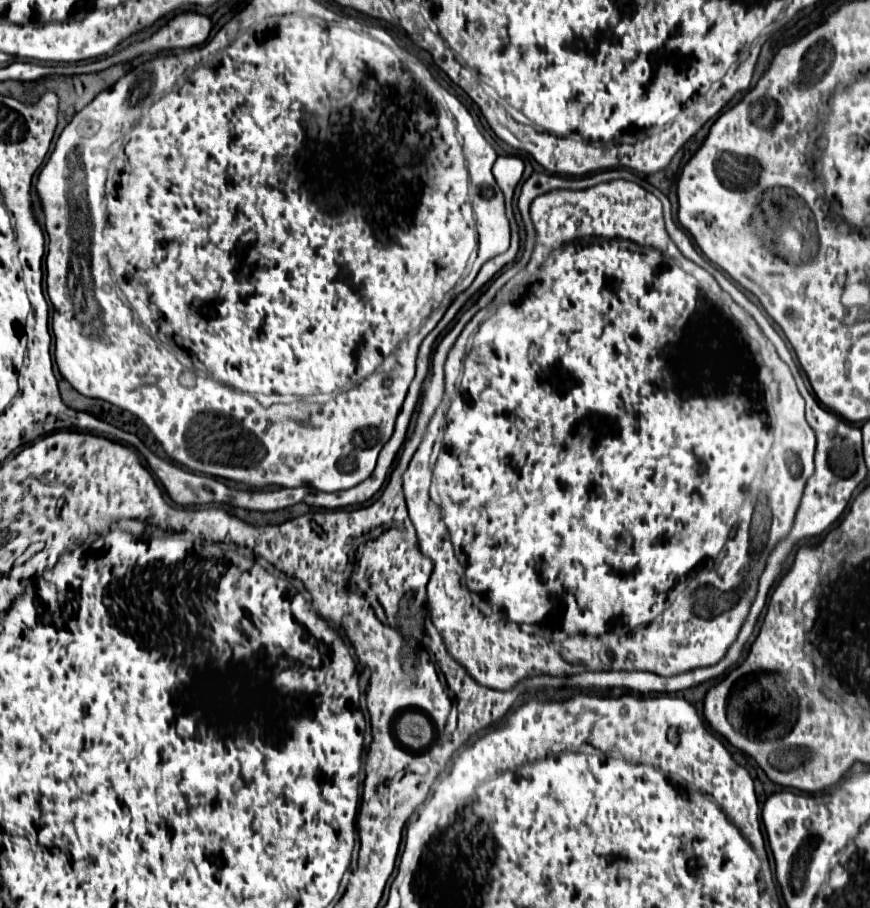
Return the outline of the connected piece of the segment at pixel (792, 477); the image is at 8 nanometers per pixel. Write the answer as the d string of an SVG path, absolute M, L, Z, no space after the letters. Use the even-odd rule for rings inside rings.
M612 180L612 182L604 182L604 184L598 184L598 186L592 186L592 188L586 188L586 190L552 190L552 192L546 192L542 196L538 196L534 202L532 202L532 208L530 208L530 216L532 216L532 222L534 222L534 228L536 228L536 246L534 246L534 252L532 252L532 258L526 265L524 270L521 270L518 275L515 275L510 281L508 281L504 287L497 293L493 301L482 310L478 311L475 316L467 323L460 336L456 340L454 346L450 350L445 366L445 387L448 392L448 380L446 376L456 376L462 380L460 382L460 388L456 390L456 398L452 398L452 402L446 402L446 426L444 426L444 434L442 434L442 442L444 442L444 450L438 454L436 458L436 464L432 464L430 456L432 456L432 448L436 444L436 438L438 434L436 432L428 432L428 427L424 436L426 436L426 442L421 442L417 451L415 452L412 460L410 461L410 468L406 470L404 474L404 494L406 494L406 504L408 504L408 512L410 512L410 520L418 532L418 542L420 542L420 550L432 558L434 562L434 572L430 576L430 582L428 582L428 600L430 600L430 608L432 608L432 622L434 626L438 628L438 632L442 634L444 638L444 644L448 648L448 652L454 656L456 662L460 662L468 674L480 682L482 686L488 686L488 688L494 688L494 690L512 690L516 684L520 684L524 678L530 678L530 676L540 676L540 674L548 674L548 676L558 676L558 678L564 678L564 676L574 676L574 674L582 674L582 672L600 672L600 670L642 670L642 672L654 672L658 676L674 676L674 674L680 674L680 672L688 672L688 670L694 670L694 668L702 668L702 666L712 666L716 664L728 650L728 644L732 644L736 640L736 634L750 610L750 602L756 594L756 586L758 586L758 578L764 570L764 564L766 564L766 556L772 552L772 548L778 544L780 538L784 538L784 534L788 534L790 526L792 526L792 518L798 510L798 504L800 504L800 498L802 498L802 492L804 492L804 482L808 480L808 476L812 476L812 470L814 470L814 454L800 454L800 450L796 450L796 446L800 446L800 440L808 442L808 446L816 446L816 438L812 438L812 428L808 426L806 418L804 418L804 398L800 396L800 392L797 390L795 380L789 367L779 358L772 344L764 336L760 328L756 326L756 322L752 322L752 318L748 318L748 314L744 314L744 310L740 310L740 306L736 306L728 294L724 294L718 286L716 286L716 280L706 272L702 270L700 266L694 264L694 262L685 258L677 246L672 242L668 236L668 232L664 230L664 218L662 218L662 204L660 200L650 194L648 190L644 190L642 186L638 186L636 182L628 182L628 180ZM535 256L536 258L542 258L542 256L548 256L546 262L538 268L538 272L535 272ZM754 360L756 363L756 370L758 370L758 381L762 385L765 399L765 412L767 415L767 423L764 422L764 410L762 410L762 390L760 390L760 384L752 378L756 376L756 370L752 368L754 366ZM764 502L768 506L770 512L754 512L756 503ZM624 532L630 532L632 536L632 544L622 542L620 544L620 536ZM690 578L696 578L698 580L698 588L690 594L690 600L692 600L692 612L688 616L664 616L664 620L660 624L652 624L656 620L656 616L660 616L660 610L664 610L666 606L666 598L672 590L684 590L688 580ZM604 634L624 634L624 636L630 636L624 640L624 650L612 650L612 646L608 646L608 638L604 638Z

